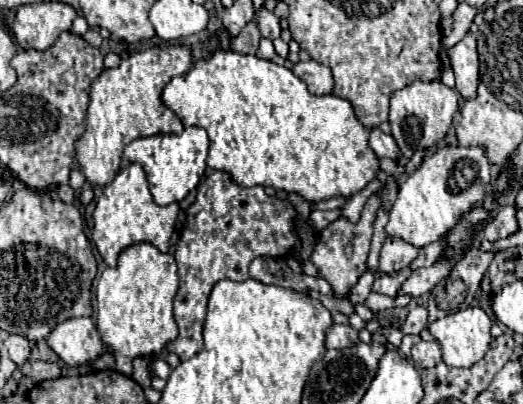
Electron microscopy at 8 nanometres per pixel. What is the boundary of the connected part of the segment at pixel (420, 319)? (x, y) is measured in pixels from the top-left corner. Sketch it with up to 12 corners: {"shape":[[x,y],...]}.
{"shape":[[413,306],[403,334],[419,334],[427,328],[427,308]]}

